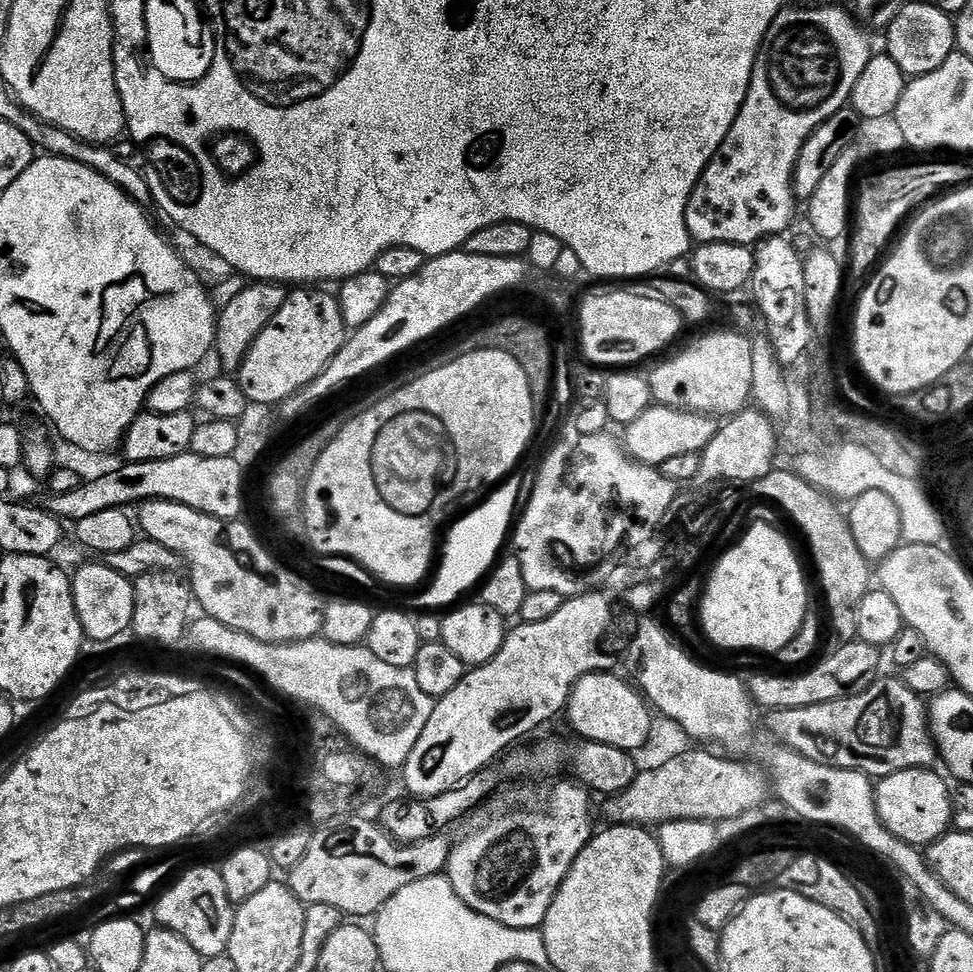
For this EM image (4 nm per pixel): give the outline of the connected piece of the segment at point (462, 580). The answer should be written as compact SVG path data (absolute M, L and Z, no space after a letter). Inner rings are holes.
M505 479L493 491L497 492L481 508L474 509L469 516L462 517L453 526L448 541L445 544L443 541L442 544L444 561L440 564L440 573L436 577L434 577L435 575L431 577L431 580L433 579L432 585L416 600L420 610L440 610L436 608L445 607L444 609L447 609L449 606L455 605L461 599L459 596L463 592L470 591L472 587L473 591L492 571L498 557L501 555L500 547L503 546L504 540L506 544L506 537L513 527L514 513L517 511L516 499L520 496L520 484L512 479ZM512 511L514 511L513 516Z

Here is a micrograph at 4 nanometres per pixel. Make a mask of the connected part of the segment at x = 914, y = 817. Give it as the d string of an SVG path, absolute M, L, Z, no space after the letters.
M911 768L898 774L879 777L875 781L876 809L880 821L902 842L927 846L942 838L953 827L953 789L948 789L949 781L932 768Z

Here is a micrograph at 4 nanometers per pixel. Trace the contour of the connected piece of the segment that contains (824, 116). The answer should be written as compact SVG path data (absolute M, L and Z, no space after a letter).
M785 6L777 14L766 34L763 46L760 47L760 53L750 78L750 90L746 94L746 102L742 102L742 110L738 110L738 118L734 118L734 126L730 126L730 134L726 134L726 142L722 142L722 146L718 146L718 154L714 154L714 158L706 166L702 178L698 178L698 186L694 186L694 190L690 194L690 202L686 206L686 226L697 245L743 244L745 246L755 246L768 237L779 236L788 232L786 230L791 226L792 215L795 214L796 207L798 207L796 189L792 182L792 175L798 162L798 154L804 143L810 138L810 134L814 134L814 130L818 130L818 126L822 126L822 122L826 122L831 116L841 112L851 101L854 82L858 82L862 70L866 70L866 62L870 62L870 58L874 54L874 48L868 41L867 35L869 36L869 33L865 31L860 21L849 9L847 12L844 8L827 8L827 6L819 8Z

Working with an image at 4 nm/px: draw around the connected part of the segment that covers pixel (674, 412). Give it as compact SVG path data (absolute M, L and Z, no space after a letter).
M653 403L634 422L623 429L622 443L628 454L640 464L659 466L670 458L678 458L682 454L701 453L716 436L718 424L711 416L702 412L689 412L686 408L671 408L665 404Z

